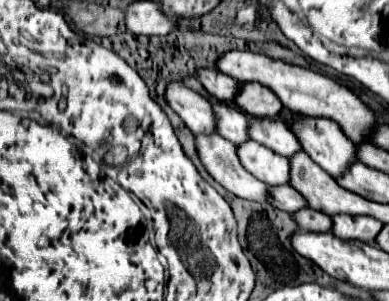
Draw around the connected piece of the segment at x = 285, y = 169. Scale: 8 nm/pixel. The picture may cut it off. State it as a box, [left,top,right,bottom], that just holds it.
[237,140,289,186]

